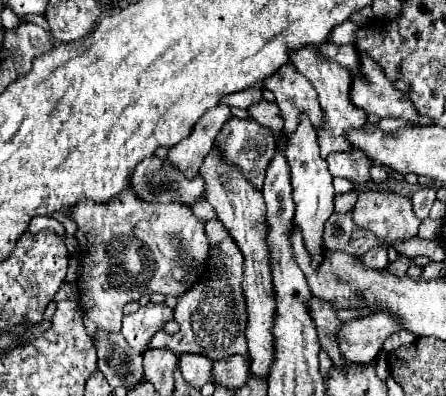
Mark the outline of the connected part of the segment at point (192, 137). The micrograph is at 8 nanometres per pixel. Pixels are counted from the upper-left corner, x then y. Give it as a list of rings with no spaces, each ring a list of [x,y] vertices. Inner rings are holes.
[[[229,106],[211,108],[209,114],[205,114],[197,122],[197,126],[189,134],[189,138],[185,138],[183,142],[179,142],[177,146],[173,146],[169,150],[169,160],[173,162],[173,166],[177,166],[185,176],[197,174],[199,166],[201,166],[203,158],[209,154],[223,122],[229,118],[231,118]]]

